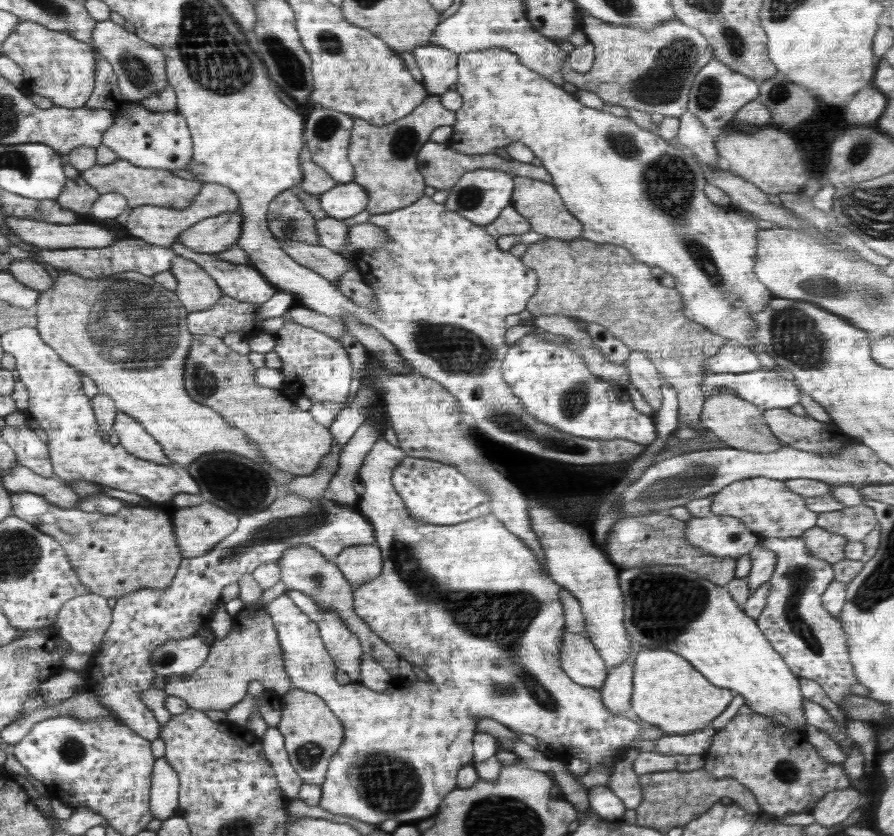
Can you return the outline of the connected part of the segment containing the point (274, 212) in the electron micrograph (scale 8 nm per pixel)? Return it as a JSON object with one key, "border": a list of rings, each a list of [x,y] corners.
{"border":[[[293,190],[282,192],[272,200],[267,213],[268,231],[276,240],[320,244],[315,230],[316,220],[297,200]]]}

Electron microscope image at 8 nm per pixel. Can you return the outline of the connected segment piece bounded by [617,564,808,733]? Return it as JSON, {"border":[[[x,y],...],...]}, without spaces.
{"border":[[[648,564],[619,568],[618,583],[624,597],[623,623],[630,640],[652,650],[671,650],[684,657],[697,672],[717,688],[724,688],[744,698],[752,713],[770,718],[789,732],[804,731],[806,724],[805,698],[800,682],[786,666],[786,661],[772,648],[764,633],[735,602],[725,587],[718,586],[698,573],[682,566]]]}

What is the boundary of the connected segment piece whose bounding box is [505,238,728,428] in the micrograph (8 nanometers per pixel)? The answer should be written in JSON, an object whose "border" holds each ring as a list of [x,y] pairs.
{"border":[[[556,238],[543,239],[527,246],[526,253],[519,259],[524,266],[538,275],[538,290],[532,294],[527,310],[532,314],[530,320],[521,321],[518,326],[510,327],[505,333],[506,346],[516,344],[529,328],[534,328],[533,321],[546,314],[562,314],[586,323],[598,324],[607,329],[616,339],[629,346],[630,350],[644,350],[660,373],[662,382],[669,382],[677,393],[679,402],[678,428],[694,428],[701,422],[704,394],[700,383],[706,377],[704,361],[718,352],[728,342],[723,337],[714,335],[704,326],[693,322],[682,314],[682,300],[676,289],[660,283],[660,278],[652,276],[646,264],[632,260],[628,250],[610,243],[597,243],[583,238],[564,241]]]}

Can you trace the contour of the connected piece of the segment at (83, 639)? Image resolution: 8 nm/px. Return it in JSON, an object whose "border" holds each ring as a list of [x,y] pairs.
{"border":[[[90,592],[64,602],[56,615],[52,628],[66,642],[69,642],[72,651],[93,654],[99,650],[100,644],[102,644],[101,640],[112,622],[112,611],[107,603],[107,598]]]}

